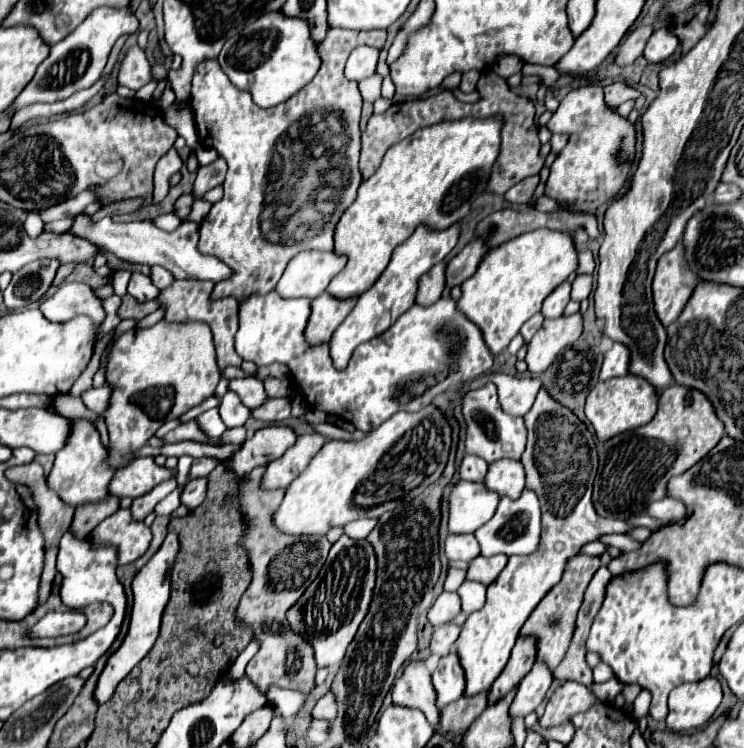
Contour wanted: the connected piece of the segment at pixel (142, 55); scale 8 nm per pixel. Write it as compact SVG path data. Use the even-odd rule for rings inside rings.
M138 46L130 48L126 52L126 58L122 60L122 66L120 66L120 74L118 74L118 82L126 88L132 88L132 90L138 90L142 88L144 84L152 82L154 76L152 76L152 66L146 58L146 52L140 50Z

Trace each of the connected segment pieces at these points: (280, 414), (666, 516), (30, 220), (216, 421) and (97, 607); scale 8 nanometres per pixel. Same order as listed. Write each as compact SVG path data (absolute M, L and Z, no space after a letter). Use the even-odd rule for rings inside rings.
M268 398L258 410L252 410L252 416L266 422L282 422L290 418L290 398Z
M664 498L664 500L652 502L652 504L646 508L646 514L652 516L652 518L658 518L662 524L670 524L670 522L680 520L686 512L684 512L684 504L682 504L682 502Z
M29 214L23 224L23 230L31 237L36 237L43 233L44 223L37 214Z
M206 410L206 412L202 412L196 418L196 422L198 422L198 426L202 426L204 434L210 434L210 438L220 438L222 432L225 432L227 429L225 424L222 424L222 420L220 420L218 410Z
M92 604L92 606L80 608L80 612L86 614L88 624L78 632L78 638L86 638L88 634L106 626L106 622L112 618L112 606L110 604Z

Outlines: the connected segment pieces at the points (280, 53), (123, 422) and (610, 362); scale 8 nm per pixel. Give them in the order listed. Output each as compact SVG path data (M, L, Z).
M276 10L232 36L224 44L218 62L234 86L250 92L260 108L272 108L304 88L318 72L322 60L318 58L318 44L310 38L308 22L304 18L286 18L286 14Z
M162 320L152 328L122 334L112 348L106 370L106 380L114 388L110 408L104 414L110 432L108 464L114 470L126 466L128 458L146 446L166 420L208 400L220 378L212 332L204 322L172 324Z
M614 344L604 354L604 364L602 364L602 370L600 370L600 380L610 380L614 376L628 374L628 362L630 362L628 348L624 344Z

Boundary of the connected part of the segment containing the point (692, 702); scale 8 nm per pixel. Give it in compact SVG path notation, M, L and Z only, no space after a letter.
M714 676L674 688L668 698L666 726L676 732L704 726L722 702L722 688Z

